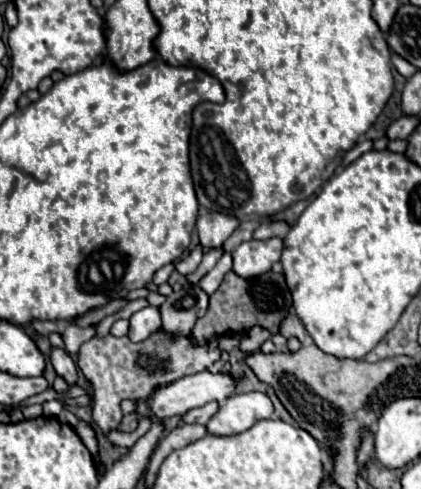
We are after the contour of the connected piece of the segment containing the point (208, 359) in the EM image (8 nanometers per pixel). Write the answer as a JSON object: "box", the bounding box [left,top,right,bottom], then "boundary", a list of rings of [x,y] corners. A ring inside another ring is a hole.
{"box":[78,331,220,435],"boundary":[[[158,331],[142,343],[132,343],[128,337],[114,337],[114,335],[108,335],[104,339],[92,337],[80,347],[78,367],[84,373],[84,377],[92,383],[92,389],[94,389],[92,419],[102,429],[102,433],[108,435],[112,429],[120,425],[120,419],[122,419],[120,401],[124,397],[146,399],[154,391],[154,387],[172,383],[186,375],[206,371],[218,359],[220,359],[218,349],[208,351],[206,345],[192,347],[188,337],[172,339],[170,335]],[[142,359],[152,361],[152,365],[142,363]]]}

